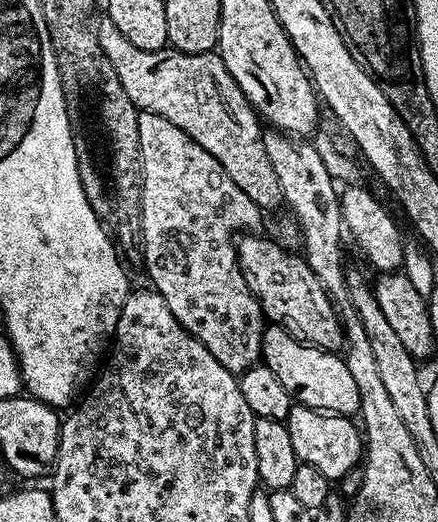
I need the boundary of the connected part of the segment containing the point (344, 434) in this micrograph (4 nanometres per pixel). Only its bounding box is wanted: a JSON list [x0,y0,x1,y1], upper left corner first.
[286,404,365,483]

